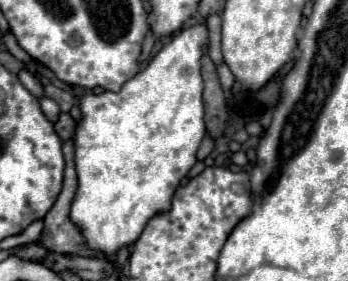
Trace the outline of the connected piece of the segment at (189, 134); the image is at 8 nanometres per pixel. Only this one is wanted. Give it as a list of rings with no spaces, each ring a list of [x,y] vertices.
[[[195,24],[189,26],[185,30],[179,32],[179,36],[173,36],[163,48],[161,52],[147,64],[147,68],[143,68],[135,78],[131,78],[119,92],[103,92],[103,94],[85,94],[81,98],[81,122],[77,124],[75,130],[75,166],[77,166],[77,178],[79,178],[79,188],[75,194],[75,200],[71,204],[71,220],[81,228],[87,244],[95,250],[101,252],[117,252],[121,246],[129,246],[133,244],[141,230],[145,228],[147,220],[151,216],[155,216],[161,210],[169,210],[171,204],[171,196],[175,192],[175,188],[179,186],[179,182],[185,178],[185,174],[191,170],[191,166],[197,162],[195,154],[197,148],[205,136],[205,110],[203,110],[203,80],[201,80],[201,56],[205,56],[209,50],[209,30],[207,24]]]

